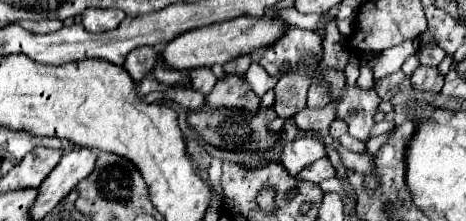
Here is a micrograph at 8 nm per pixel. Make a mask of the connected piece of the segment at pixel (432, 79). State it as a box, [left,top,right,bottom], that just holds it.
[411,67,443,93]

